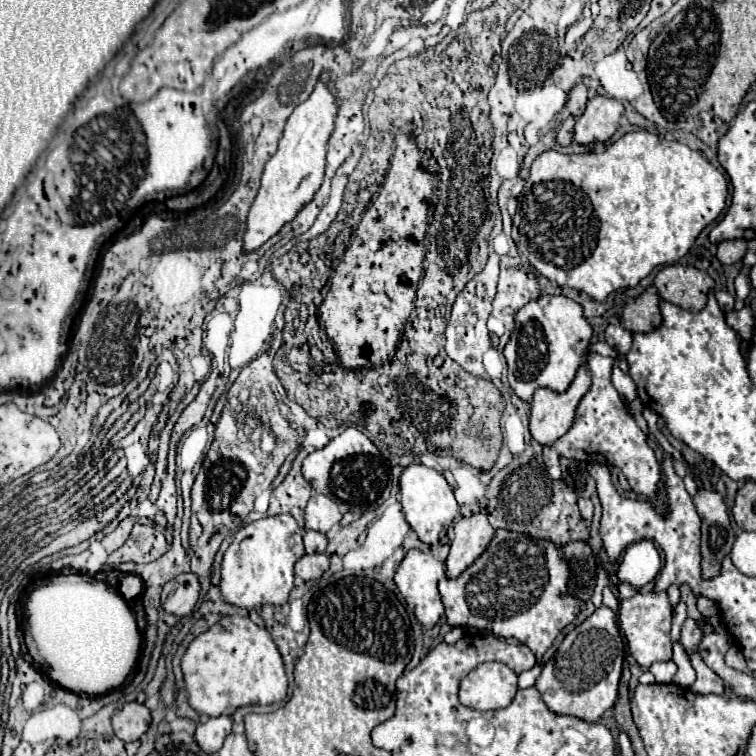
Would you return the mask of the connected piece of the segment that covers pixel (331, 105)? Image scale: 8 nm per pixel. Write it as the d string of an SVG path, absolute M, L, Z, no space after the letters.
M322 75L314 93L300 103L294 113L290 115L284 135L278 143L278 151L270 157L264 167L260 191L250 207L246 219L246 231L242 235L242 249L244 253L252 253L260 249L270 237L274 237L286 223L290 223L296 213L314 197L322 179L324 179L324 165L326 165L326 141L334 127L336 115L336 99L328 89L328 75Z

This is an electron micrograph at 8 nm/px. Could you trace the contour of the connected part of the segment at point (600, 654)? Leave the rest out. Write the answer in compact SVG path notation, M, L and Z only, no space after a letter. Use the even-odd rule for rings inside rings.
M600 607L582 625L574 627L564 637L554 659L542 667L536 689L540 691L544 703L552 713L596 723L604 715L604 711L612 709L616 703L622 659L624 641L618 631L616 615L608 607Z

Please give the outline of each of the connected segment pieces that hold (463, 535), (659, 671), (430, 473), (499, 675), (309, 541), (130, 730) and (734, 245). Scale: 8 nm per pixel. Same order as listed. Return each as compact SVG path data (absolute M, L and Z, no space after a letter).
M476 513L472 517L462 517L454 525L454 541L450 547L450 555L446 559L446 575L458 577L484 549L488 547L494 535L494 527L488 523L486 515Z
M670 660L667 662L656 662L649 668L654 675L656 683L671 683L672 675L675 675L675 663Z
M412 463L402 471L400 495L402 495L400 503L402 503L402 511L406 515L406 521L418 533L418 537L428 545L440 543L440 539L446 537L452 523L460 517L460 505L454 497L452 487L446 483L442 473L438 473L436 469L430 469L422 463Z
M482 663L460 683L460 703L478 709L504 709L518 689L518 675L504 663Z
M306 531L306 535L304 535L306 553L324 553L326 551L326 545L328 545L328 539L326 539L324 533Z
M126 703L112 717L114 733L122 741L138 741L148 731L150 721L152 721L150 709L146 705L140 705L140 703Z
M732 239L732 241L722 241L718 245L716 257L720 263L724 265L732 265L742 261L742 257L746 255L746 241L744 239Z

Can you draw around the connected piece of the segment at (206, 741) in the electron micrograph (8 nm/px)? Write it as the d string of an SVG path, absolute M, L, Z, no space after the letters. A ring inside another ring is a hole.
M220 715L220 717L210 717L208 721L200 723L196 727L194 739L206 753L216 753L230 733L232 733L232 717Z

